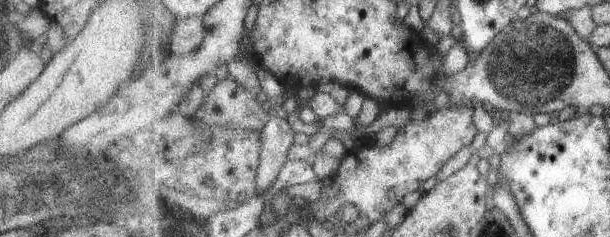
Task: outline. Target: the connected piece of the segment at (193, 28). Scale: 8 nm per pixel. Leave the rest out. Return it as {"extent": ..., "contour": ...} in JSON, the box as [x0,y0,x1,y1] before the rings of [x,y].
{"extent":[171,16,205,54],"contour":[[[194,16],[180,19],[172,35],[171,53],[189,54],[198,51],[204,40],[205,20]]]}

